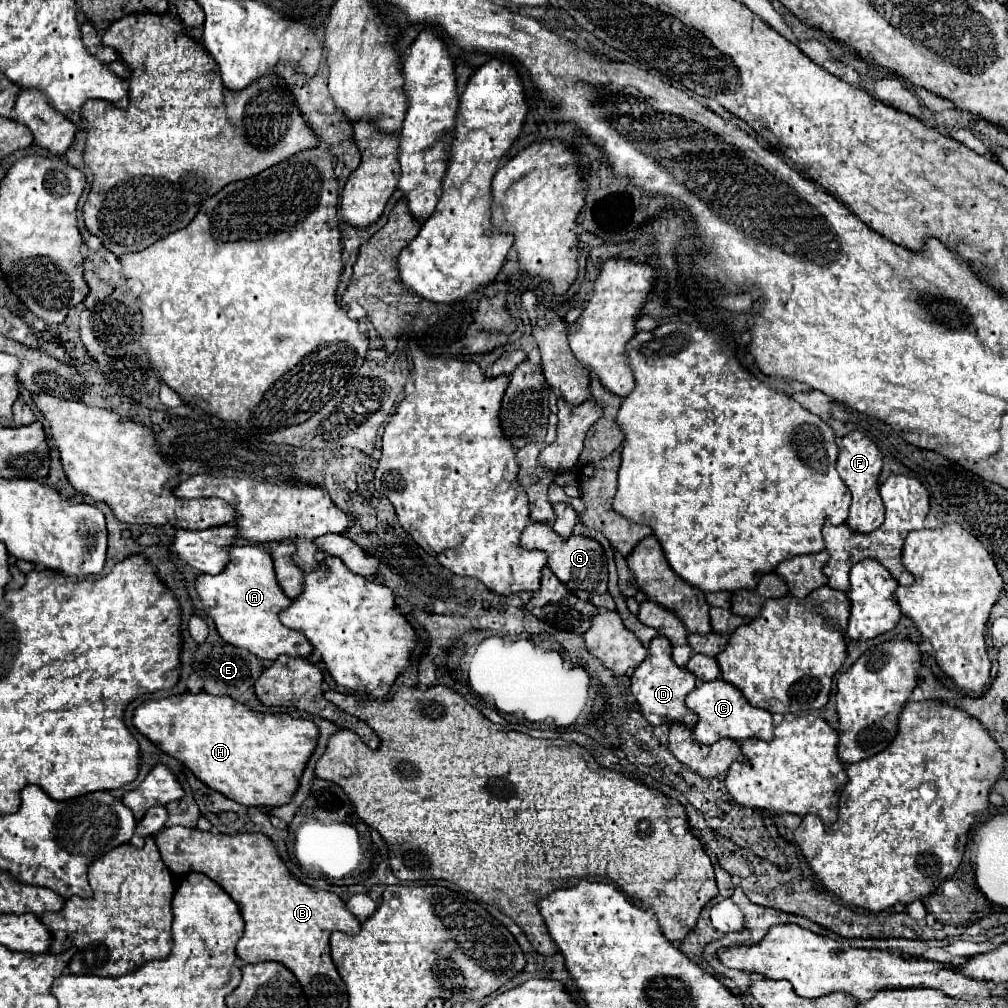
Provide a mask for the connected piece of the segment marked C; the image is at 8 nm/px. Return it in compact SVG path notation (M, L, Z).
M722 678L698 684L686 698L686 706L700 716L700 720L694 728L694 738L700 744L714 744L720 738L732 738L738 742L748 740L748 738L760 738L760 740L774 738L772 714L768 710L750 706L748 700L744 698L744 694Z

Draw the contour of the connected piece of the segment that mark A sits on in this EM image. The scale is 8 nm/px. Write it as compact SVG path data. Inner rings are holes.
M232 546L230 562L224 572L216 576L202 574L196 580L196 590L200 594L202 604L206 606L206 614L214 620L218 634L224 642L236 644L238 648L246 648L262 660L276 660L282 654L312 654L314 648L306 640L306 636L286 628L278 618L278 614L290 606L290 598L284 596L276 580L272 556L262 546Z

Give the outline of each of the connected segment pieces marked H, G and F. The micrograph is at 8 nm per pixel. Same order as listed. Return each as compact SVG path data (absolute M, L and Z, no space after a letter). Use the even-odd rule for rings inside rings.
M186 692L184 698L170 696L162 700L148 700L136 708L134 726L146 738L150 738L160 750L174 756L182 764L186 764L200 782L204 782L212 790L218 790L220 794L224 794L226 798L238 804L256 806L256 808L262 808L262 806L276 808L292 800L292 796L298 790L298 782L306 768L306 762L316 750L318 736L320 736L318 726L312 720L292 718L282 712L258 714L228 696L212 696L206 692L200 692L200 694Z
M528 522L520 542L526 550L544 550L548 554L548 568L578 598L590 600L592 594L604 594L608 590L608 558L598 540L574 534L570 538L562 538L548 524Z
M852 430L842 438L836 468L840 478L846 482L846 486L852 492L852 506L846 524L856 532L872 532L884 522L884 504L878 494L878 476L882 466L882 453L866 434L862 434L860 430Z

